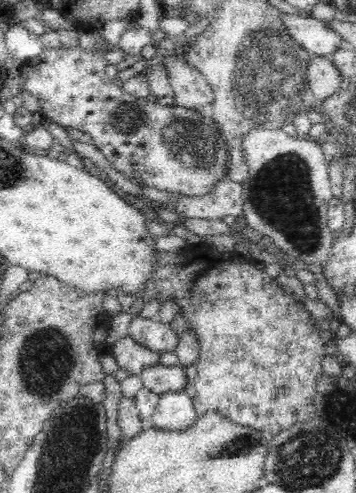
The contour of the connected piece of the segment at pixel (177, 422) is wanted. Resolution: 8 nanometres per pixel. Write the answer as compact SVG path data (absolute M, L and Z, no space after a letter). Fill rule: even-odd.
M166 392L160 395L150 421L158 430L184 431L197 422L198 417L191 392Z

